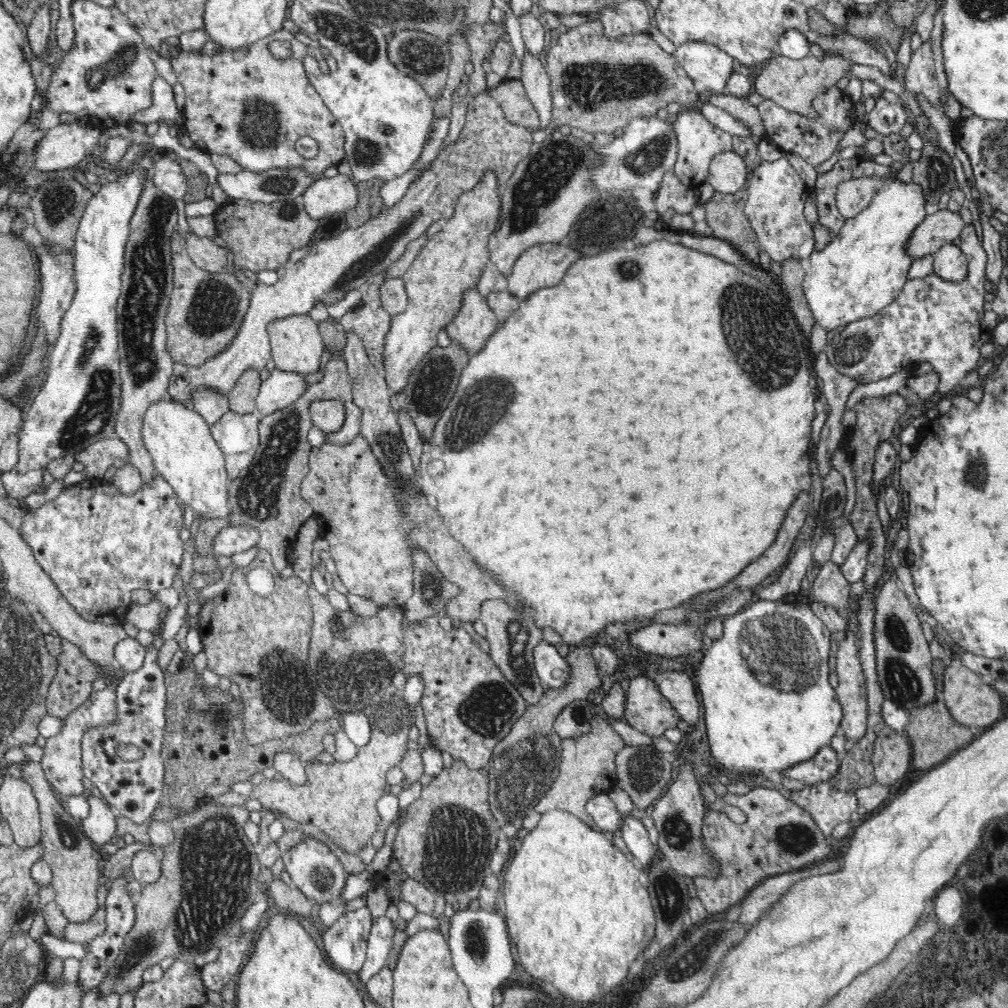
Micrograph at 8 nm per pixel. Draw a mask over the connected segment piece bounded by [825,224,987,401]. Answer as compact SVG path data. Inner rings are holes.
M966 224L960 234L962 252L968 257L966 278L960 282L944 280L932 272L923 279L907 279L898 296L888 306L881 308L875 315L865 319L849 322L842 332L829 337L825 354L829 364L839 374L859 380L874 382L888 378L904 370L908 364L928 362L932 371L939 377L939 387L935 400L941 400L960 388L960 382L968 372L976 370L983 363L980 355L982 331L984 326L980 319L984 316L984 280L986 279L987 252L978 240L973 224Z

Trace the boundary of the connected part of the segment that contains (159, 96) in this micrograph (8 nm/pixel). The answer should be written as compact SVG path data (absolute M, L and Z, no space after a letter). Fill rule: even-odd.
M157 74L152 81L151 91L151 105L143 112L138 111L132 114L129 117L130 126L134 122L149 125L151 123L158 123L162 119L169 121L172 127L181 127L183 116L177 108L171 85Z

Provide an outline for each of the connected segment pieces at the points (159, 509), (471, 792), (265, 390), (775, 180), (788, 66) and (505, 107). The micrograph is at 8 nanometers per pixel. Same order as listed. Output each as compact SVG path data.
M155 473L154 480L150 484L142 484L140 490L134 491L130 495L124 494L119 487L106 478L86 479L78 484L74 484L72 488L63 490L60 494L45 502L40 508L24 508L22 515L22 524L19 526L21 537L30 545L33 555L36 557L38 564L47 572L49 577L62 591L62 597L76 609L87 622L102 622L106 625L124 624L125 612L131 604L130 593L136 588L146 588L152 592L158 592L160 589L172 587L174 577L177 575L177 567L182 562L182 554L184 552L184 542L180 539L180 529L183 527L183 507L179 504L178 497L168 482L164 481Z
M454 759L450 768L444 767L440 774L434 775L430 784L422 788L419 798L400 814L398 833L392 844L392 860L396 861L410 878L417 881L428 878L428 882L436 888L437 894L449 902L454 910L469 907L472 900L478 899L478 888L484 882L484 874L490 862L488 834L494 842L500 834L500 824L490 811L489 782L487 769L474 771L464 761Z
M275 369L266 380L261 382L256 413L265 417L293 404L304 394L308 386L306 377L305 374Z
M786 157L773 162L762 160L761 165L755 168L753 182L747 188L743 213L754 229L761 249L768 252L780 266L784 259L804 262L814 252L812 225L802 213L809 196L809 187Z
M824 52L822 60L812 55L796 60L776 53L760 66L760 74L752 79L753 90L765 100L773 100L778 106L790 112L815 118L816 111L812 106L814 97L836 85L840 78L850 77L853 64L854 62L842 58L839 54L827 54L827 52Z
M507 79L498 87L488 90L487 94L501 106L506 120L531 130L540 129L538 111L528 98L521 80Z

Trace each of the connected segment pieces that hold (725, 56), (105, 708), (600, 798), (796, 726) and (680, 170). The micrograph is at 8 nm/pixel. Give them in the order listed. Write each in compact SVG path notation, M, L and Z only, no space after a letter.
M685 41L676 47L674 55L680 70L695 82L696 88L702 93L726 92L728 77L738 69L736 60L728 53L720 50L716 45L705 42Z
M114 689L105 691L92 691L90 698L82 702L76 710L73 710L66 718L62 730L56 736L46 740L43 747L41 767L45 777L54 786L55 792L58 792L63 798L74 796L75 794L86 794L84 785L82 785L83 768L81 761L81 738L88 729L96 729L98 726L109 727L117 722L115 716L115 693Z
M607 793L589 798L585 804L585 813L593 818L595 828L614 833L621 829L623 815L617 810L615 802Z
M759 599L759 601L746 606L734 615L725 616L722 637L713 641L709 650L703 652L704 657L702 657L696 672L695 686L698 687L700 698L702 698L708 744L710 745L709 761L714 762L719 767L723 765L730 770L742 772L742 778L753 782L753 784L766 780L766 776L761 776L761 772L776 771L780 774L784 769L789 769L799 762L808 761L823 746L830 746L830 739L836 734L843 715L841 702L838 700L836 691L828 683L831 632L823 622L794 622L792 616L784 614L784 608L786 606L780 602L780 599L777 601Z
M698 107L682 109L672 119L670 129L673 143L678 147L677 161L672 173L684 184L696 186L706 182L707 174L709 173L709 162L712 157L719 152L732 151L731 135L707 121L700 113Z

